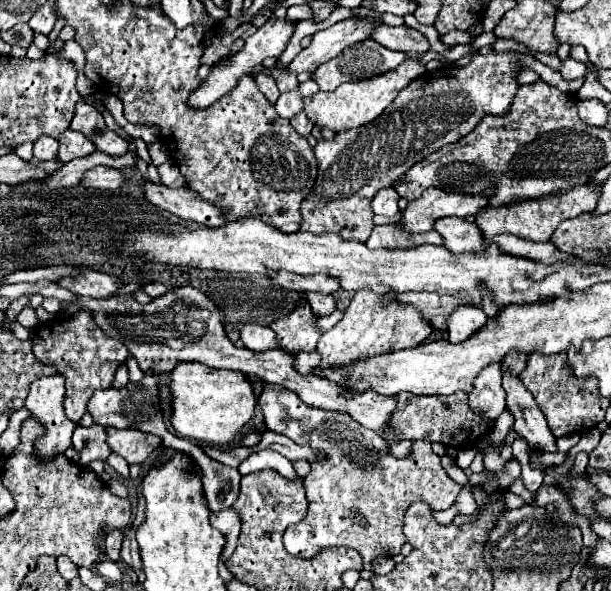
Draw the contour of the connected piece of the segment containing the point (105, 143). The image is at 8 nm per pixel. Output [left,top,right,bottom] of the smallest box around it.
[70,99,128,157]

